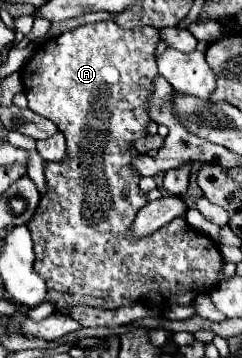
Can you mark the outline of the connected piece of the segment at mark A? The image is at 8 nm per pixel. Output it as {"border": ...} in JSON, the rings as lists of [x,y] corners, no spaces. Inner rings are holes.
{"border":[[[113,21],[87,23],[43,41],[19,71],[29,109],[53,121],[67,139],[67,161],[45,163],[45,193],[41,195],[33,219],[27,223],[35,245],[35,271],[47,283],[49,297],[45,301],[55,307],[55,313],[79,305],[95,307],[97,299],[103,301],[105,309],[143,303],[167,311],[171,305],[193,303],[197,295],[209,293],[225,281],[221,275],[223,257],[219,245],[189,227],[185,217],[173,219],[167,227],[147,237],[135,239],[129,233],[139,207],[149,203],[147,195],[139,189],[141,175],[133,171],[131,161],[141,155],[133,143],[149,135],[149,99],[153,95],[155,77],[159,75],[155,63],[157,43],[159,31],[155,27],[135,27],[127,31]]]}

